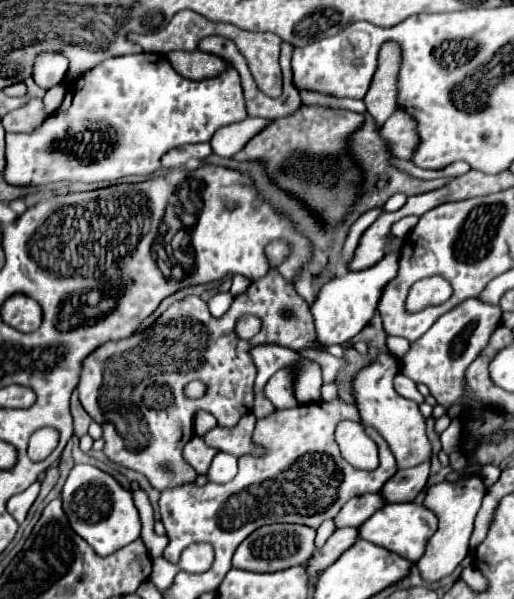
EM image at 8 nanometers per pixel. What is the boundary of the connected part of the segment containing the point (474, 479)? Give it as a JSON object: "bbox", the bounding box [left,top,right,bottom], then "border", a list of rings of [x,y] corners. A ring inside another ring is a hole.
{"bbox":[418,475,486,581],"border":[[[468,475],[458,481],[444,481],[428,489],[424,505],[432,511],[436,511],[440,525],[438,531],[428,539],[426,551],[422,559],[418,561],[418,569],[422,577],[428,581],[438,581],[442,577],[448,577],[456,571],[460,561],[467,556],[469,552],[470,533],[474,527],[474,517],[482,505],[482,499],[486,495],[486,487],[480,479],[480,475]]]}

